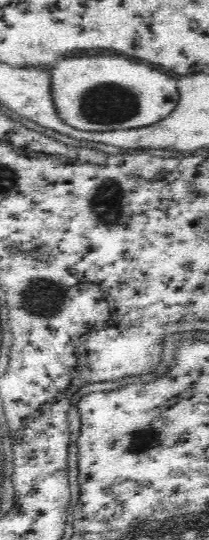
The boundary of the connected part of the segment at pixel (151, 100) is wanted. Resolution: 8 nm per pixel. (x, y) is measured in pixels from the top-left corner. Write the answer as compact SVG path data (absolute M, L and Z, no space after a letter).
M83 56L59 60L49 72L51 98L57 115L77 130L131 130L157 124L177 104L175 80L125 58Z

